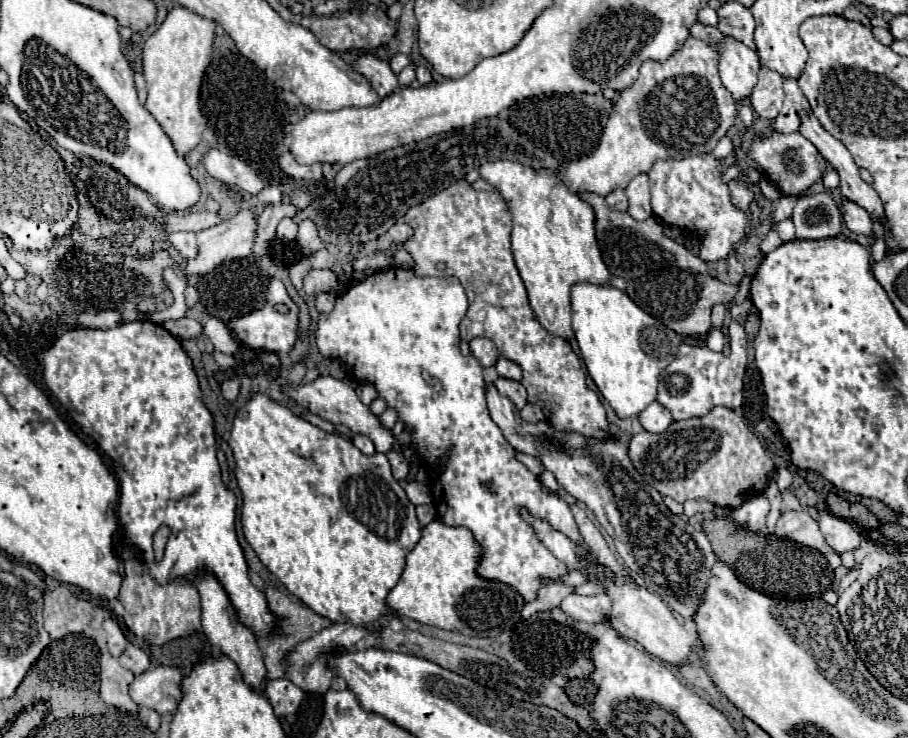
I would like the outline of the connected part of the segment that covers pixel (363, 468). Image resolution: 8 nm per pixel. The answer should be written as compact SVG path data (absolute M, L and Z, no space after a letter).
M252 394L252 398L238 410L234 422L232 422L232 436L230 436L230 448L236 460L236 480L238 480L238 488L242 490L242 532L248 540L248 544L254 548L256 556L260 558L260 562L296 596L300 598L308 608L312 608L316 614L330 618L332 622L350 622L350 624L366 624L372 630L378 630L378 620L382 616L388 614L388 606L386 606L386 594L394 588L394 584L400 578L402 572L402 564L404 564L404 556L406 552L410 552L410 548L414 548L414 544L420 540L420 524L416 520L414 514L414 504L406 498L404 490L400 488L400 484L392 478L390 474L390 464L386 460L384 454L374 454L374 456L364 456L352 442L344 440L338 434L328 434L316 426L312 426L310 422L306 422L304 418L296 416L290 408L280 406L278 402L270 400L266 394Z

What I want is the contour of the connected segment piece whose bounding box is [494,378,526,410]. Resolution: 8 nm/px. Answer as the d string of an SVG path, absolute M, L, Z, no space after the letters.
M496 378L494 386L498 388L498 392L502 392L506 398L510 398L518 410L526 404L526 388L520 382L508 380L508 378Z

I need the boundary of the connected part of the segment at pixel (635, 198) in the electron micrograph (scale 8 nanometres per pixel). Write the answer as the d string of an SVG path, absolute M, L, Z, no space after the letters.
M638 174L628 186L626 186L626 196L630 200L628 214L634 216L636 220L646 220L652 216L650 208L650 186L648 186L648 176Z

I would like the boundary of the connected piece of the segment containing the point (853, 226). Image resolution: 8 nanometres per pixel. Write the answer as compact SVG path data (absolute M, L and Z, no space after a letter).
M844 200L842 210L844 210L844 224L850 232L860 234L860 236L872 236L872 224L874 222L864 208L860 208L858 204L854 204L850 200Z

